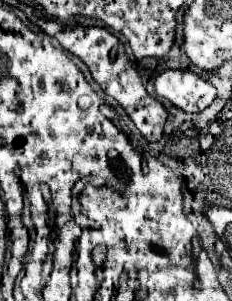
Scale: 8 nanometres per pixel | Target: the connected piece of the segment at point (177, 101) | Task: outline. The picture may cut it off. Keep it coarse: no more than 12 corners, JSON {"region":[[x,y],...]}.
{"region":[[164,70],[156,94],[184,112],[202,112],[216,88],[190,70]]}

